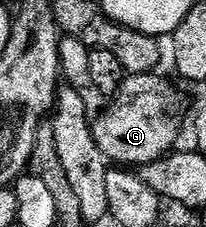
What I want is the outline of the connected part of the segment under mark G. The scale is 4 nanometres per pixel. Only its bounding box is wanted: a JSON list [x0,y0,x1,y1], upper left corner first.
[91,73,179,168]

